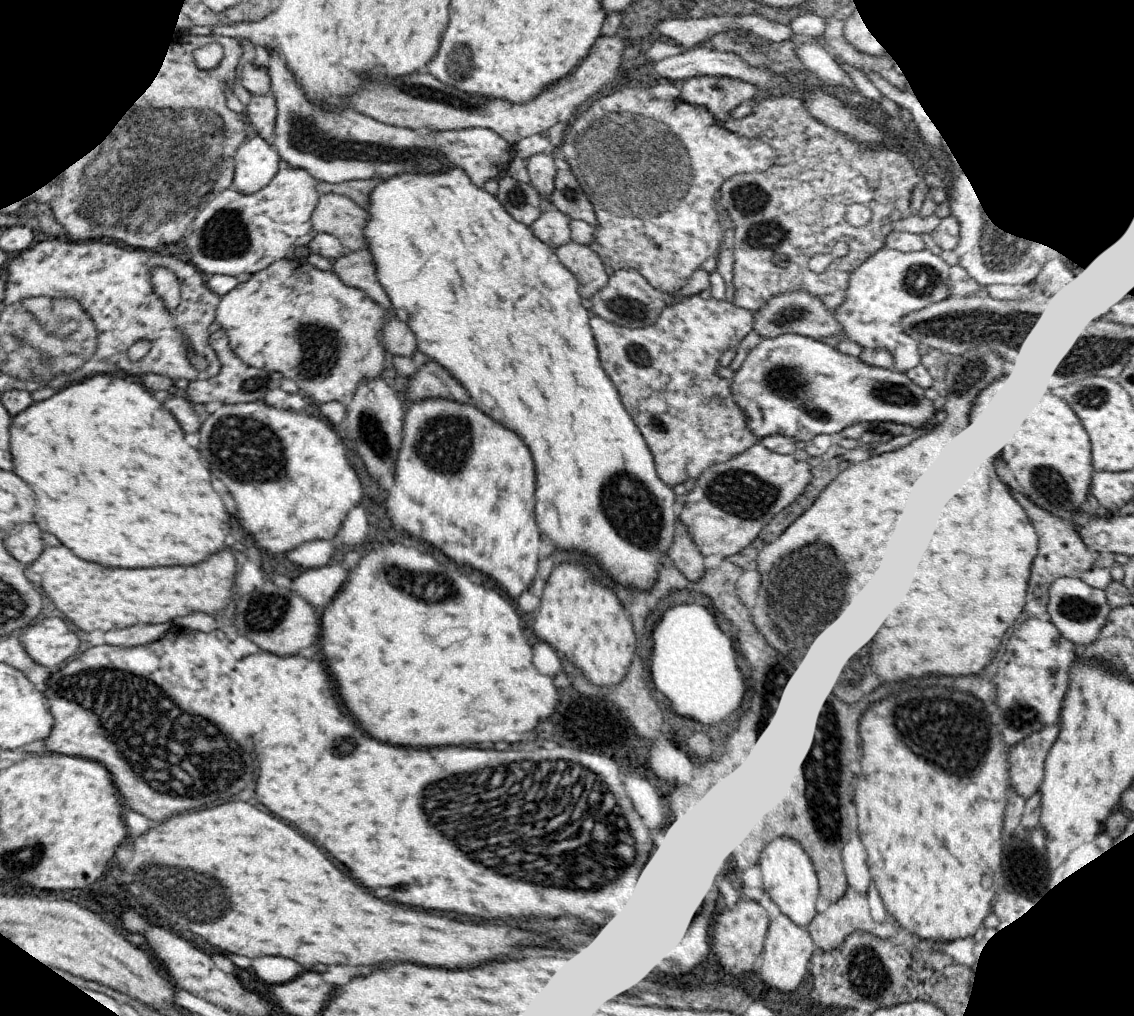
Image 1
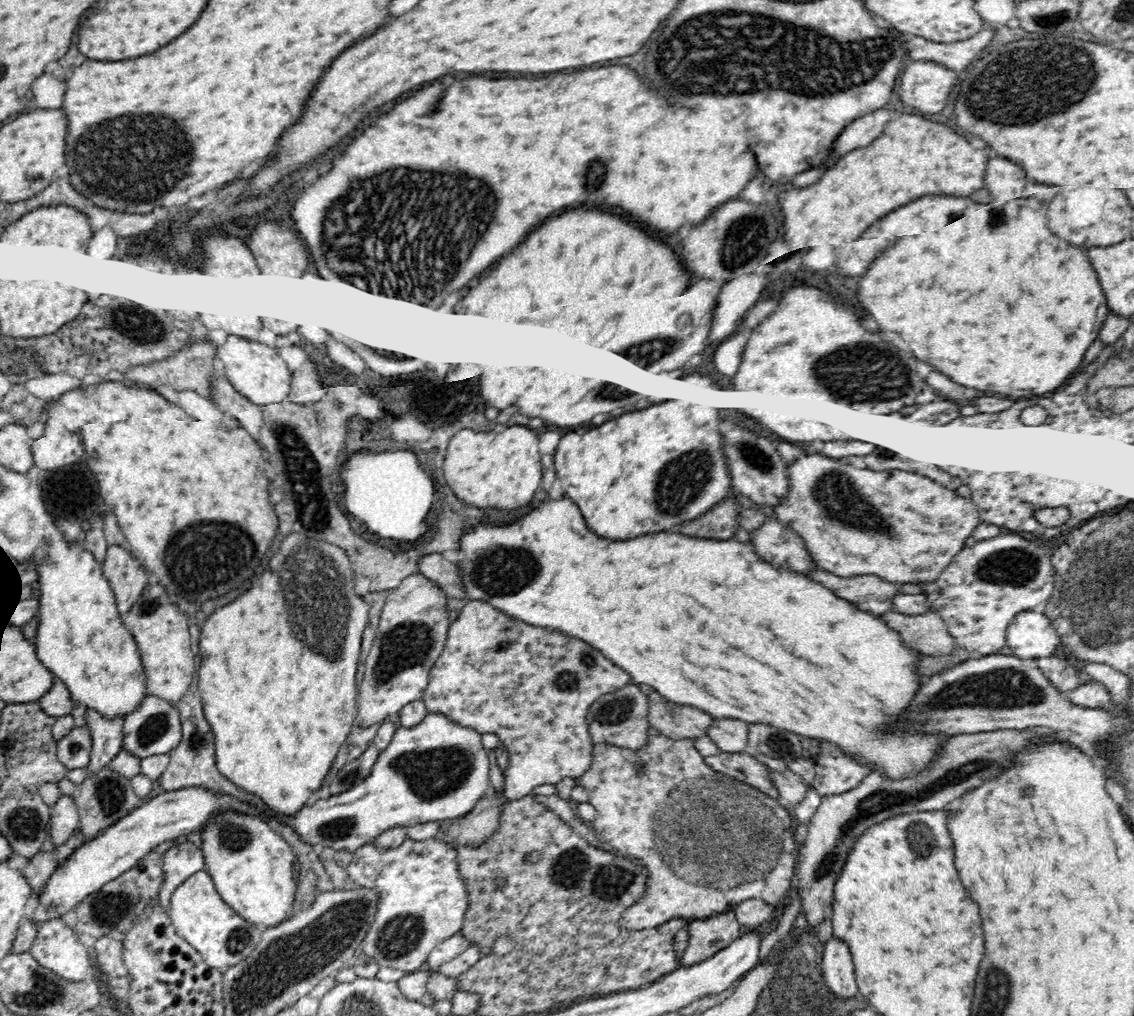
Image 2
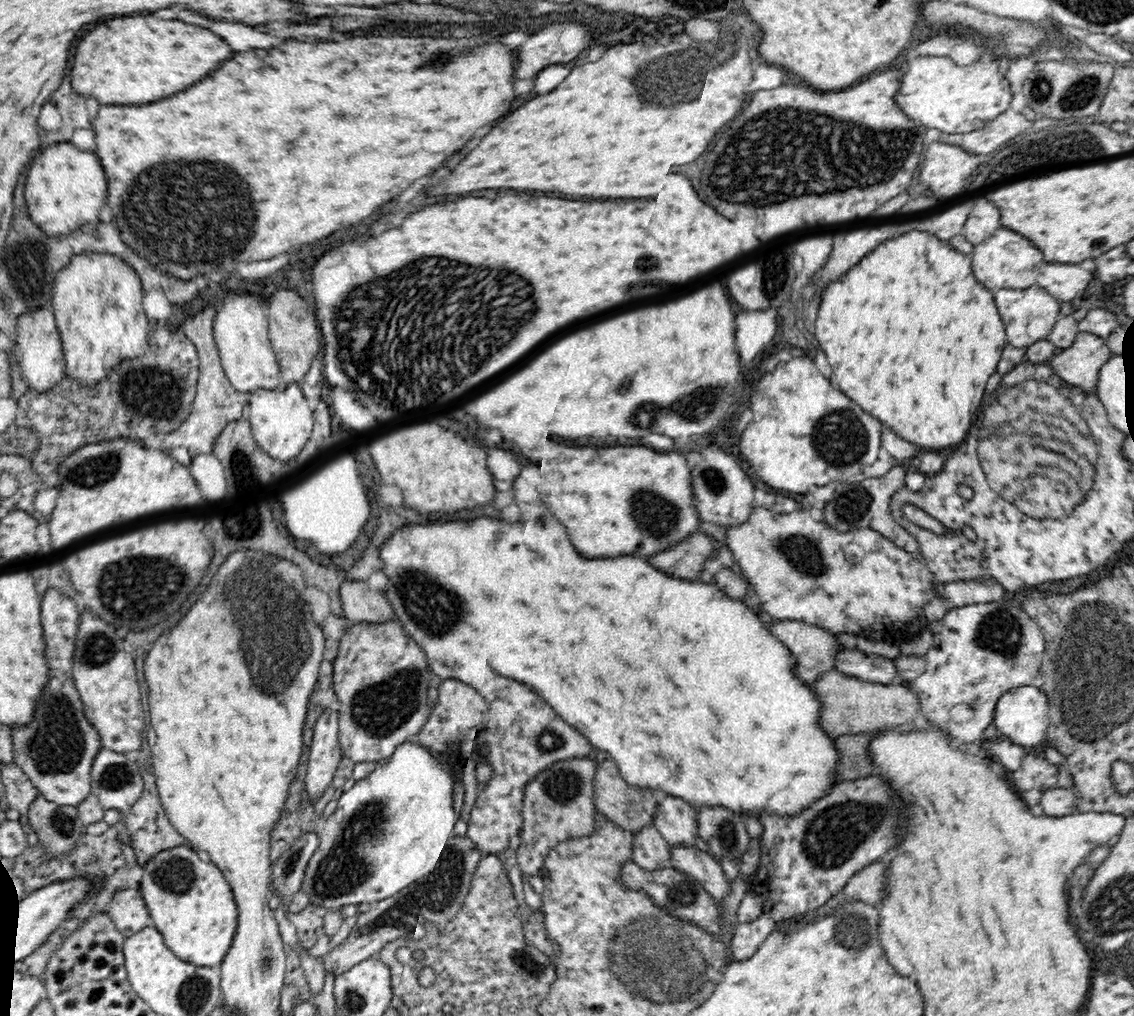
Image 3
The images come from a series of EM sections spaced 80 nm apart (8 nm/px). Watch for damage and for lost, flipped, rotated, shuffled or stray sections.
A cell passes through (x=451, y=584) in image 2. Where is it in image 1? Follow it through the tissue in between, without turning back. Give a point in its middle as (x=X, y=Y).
(x=687, y=558)

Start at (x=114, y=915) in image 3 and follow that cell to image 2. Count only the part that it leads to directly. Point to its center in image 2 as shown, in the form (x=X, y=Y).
(x=180, y=861)

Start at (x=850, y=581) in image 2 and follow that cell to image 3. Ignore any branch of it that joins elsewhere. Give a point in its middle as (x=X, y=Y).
(x=813, y=650)

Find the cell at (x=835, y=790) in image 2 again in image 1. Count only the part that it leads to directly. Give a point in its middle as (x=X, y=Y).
(x=347, y=145)

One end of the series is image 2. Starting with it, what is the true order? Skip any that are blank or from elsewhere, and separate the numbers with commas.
2, 1, 3

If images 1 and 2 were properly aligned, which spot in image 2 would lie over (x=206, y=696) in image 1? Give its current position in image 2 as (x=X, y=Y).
(x=757, y=112)

